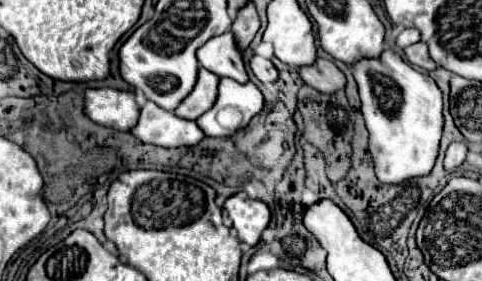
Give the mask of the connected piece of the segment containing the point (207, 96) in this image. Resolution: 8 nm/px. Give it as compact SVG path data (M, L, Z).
M199 68L199 78L193 92L177 106L175 114L187 120L197 120L215 104L217 86L219 86L219 76L209 72L207 68Z

